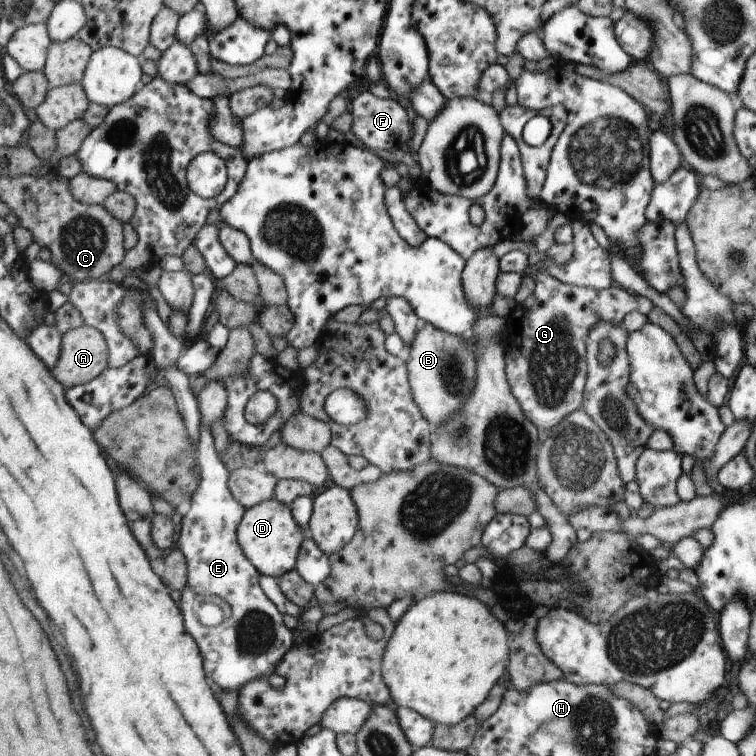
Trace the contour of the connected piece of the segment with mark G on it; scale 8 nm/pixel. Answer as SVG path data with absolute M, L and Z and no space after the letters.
M543 271L532 273L532 277L534 279L533 292L531 292L531 294L529 294L521 303L517 304L512 312L504 319L504 375L508 381L509 390L516 397L525 418L528 418L529 422L532 422L533 426L536 426L538 431L542 431L553 429L557 424L563 421L568 414L576 411L577 408L581 406L581 396L584 396L583 384L585 384L585 362L583 362L583 358L586 357L586 339L589 338L590 331L601 321L611 323L616 327L622 326L621 320L627 312L637 310L646 316L653 305L649 299L632 291L627 291L624 287L620 287L614 283L604 288L578 287L562 283L559 278L547 275Z

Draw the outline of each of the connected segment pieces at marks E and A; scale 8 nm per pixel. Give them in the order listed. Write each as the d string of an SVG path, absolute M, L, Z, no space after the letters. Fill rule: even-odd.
M198 423L196 466L199 470L200 482L191 498L188 512L182 516L180 537L177 538L177 548L186 562L186 583L181 589L181 610L185 610L185 630L189 630L189 634L193 634L193 638L197 638L197 646L201 646L201 654L205 654L205 674L209 674L209 680L215 684L215 688L239 691L240 686L254 678L265 677L271 688L279 690L283 688L284 678L274 675L272 668L293 646L291 631L281 622L280 611L276 609L276 605L264 594L259 583L261 574L252 565L252 562L249 562L237 542L236 530L246 508L236 501L228 489L229 470L217 454L210 426L205 423ZM211 596L229 606L229 616L219 625L205 628L197 620L195 610L204 601L210 600Z
M85 324L63 335L60 361L53 374L71 388L94 381L107 367L107 339L99 329Z

